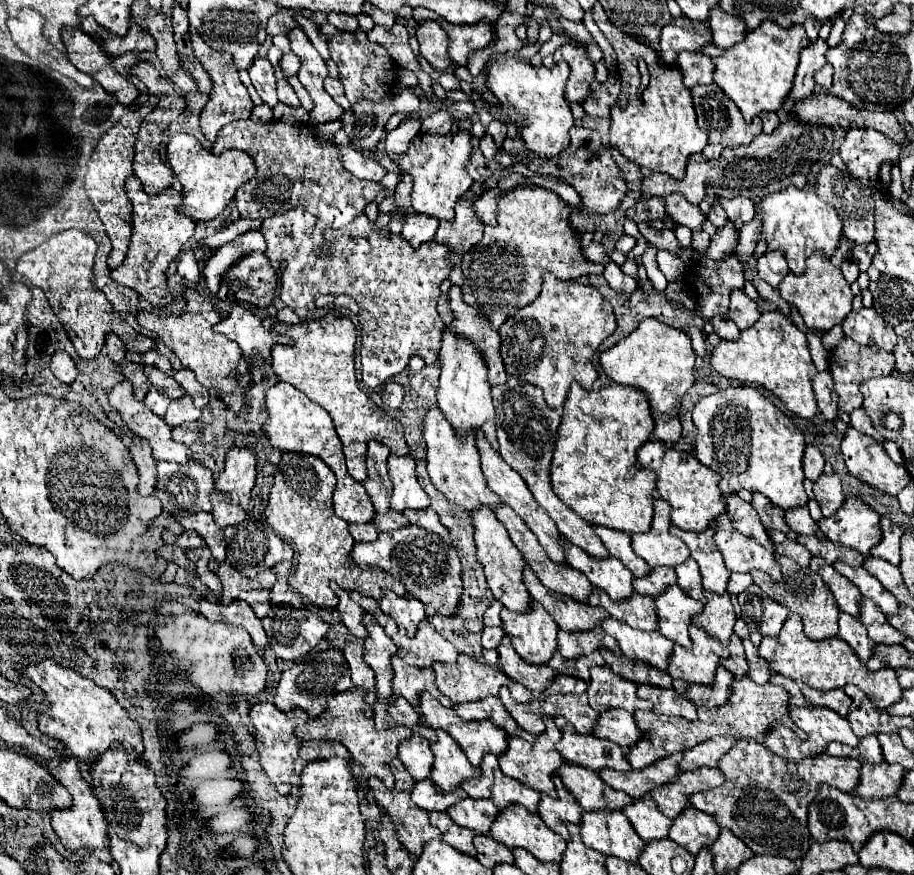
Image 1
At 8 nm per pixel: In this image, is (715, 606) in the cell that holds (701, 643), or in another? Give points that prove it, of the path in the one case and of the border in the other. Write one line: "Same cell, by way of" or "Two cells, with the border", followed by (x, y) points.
Two cells, with the border (691, 624), (704, 628), (705, 632), (709, 633), (709, 636), (717, 638), (717, 640), (721, 641), (721, 644), (723, 646), (727, 646)

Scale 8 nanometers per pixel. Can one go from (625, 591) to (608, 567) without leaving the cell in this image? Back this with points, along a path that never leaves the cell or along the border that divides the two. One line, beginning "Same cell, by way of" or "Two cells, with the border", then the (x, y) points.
Same cell, by way of (612, 580)

